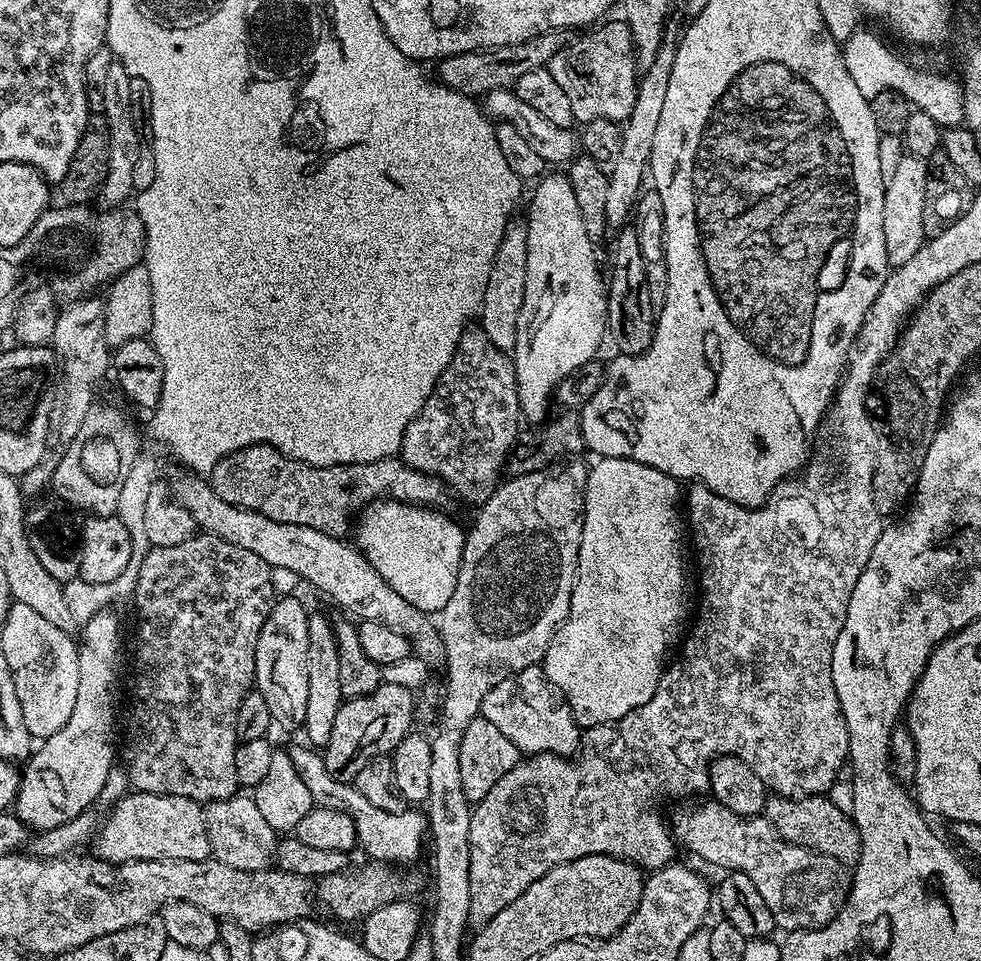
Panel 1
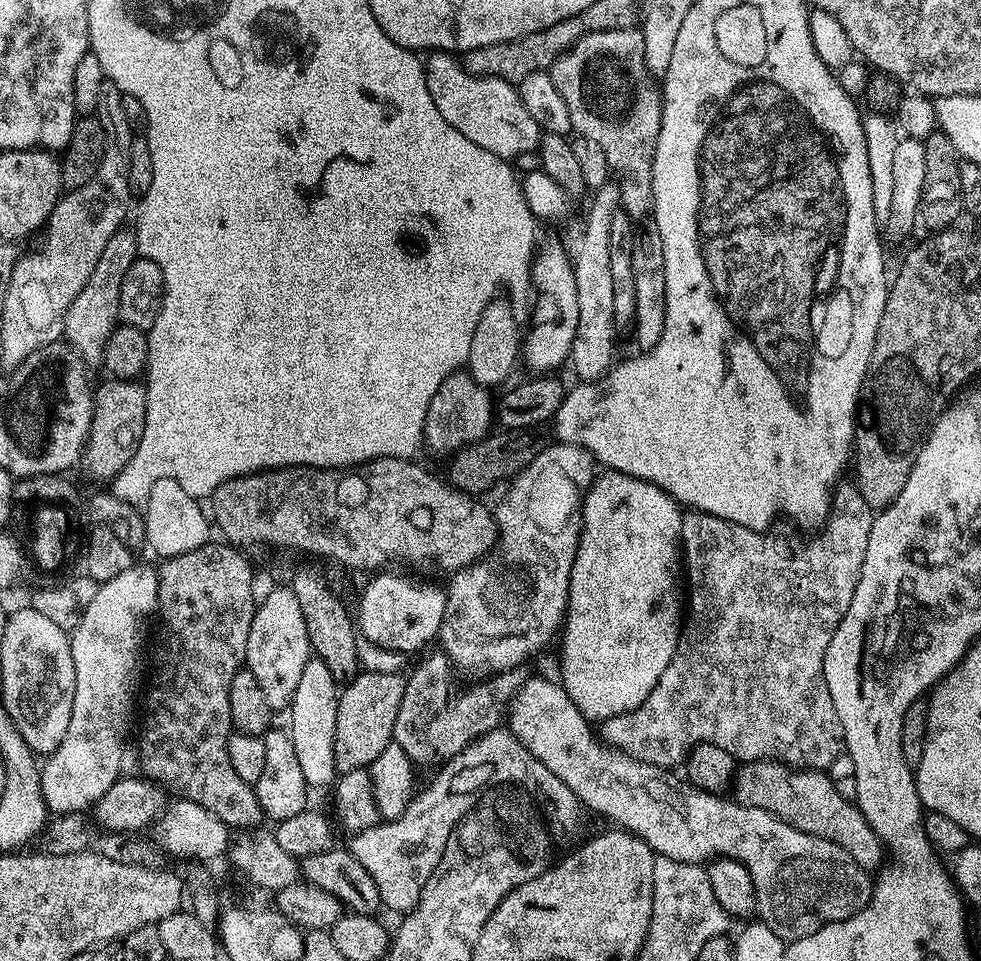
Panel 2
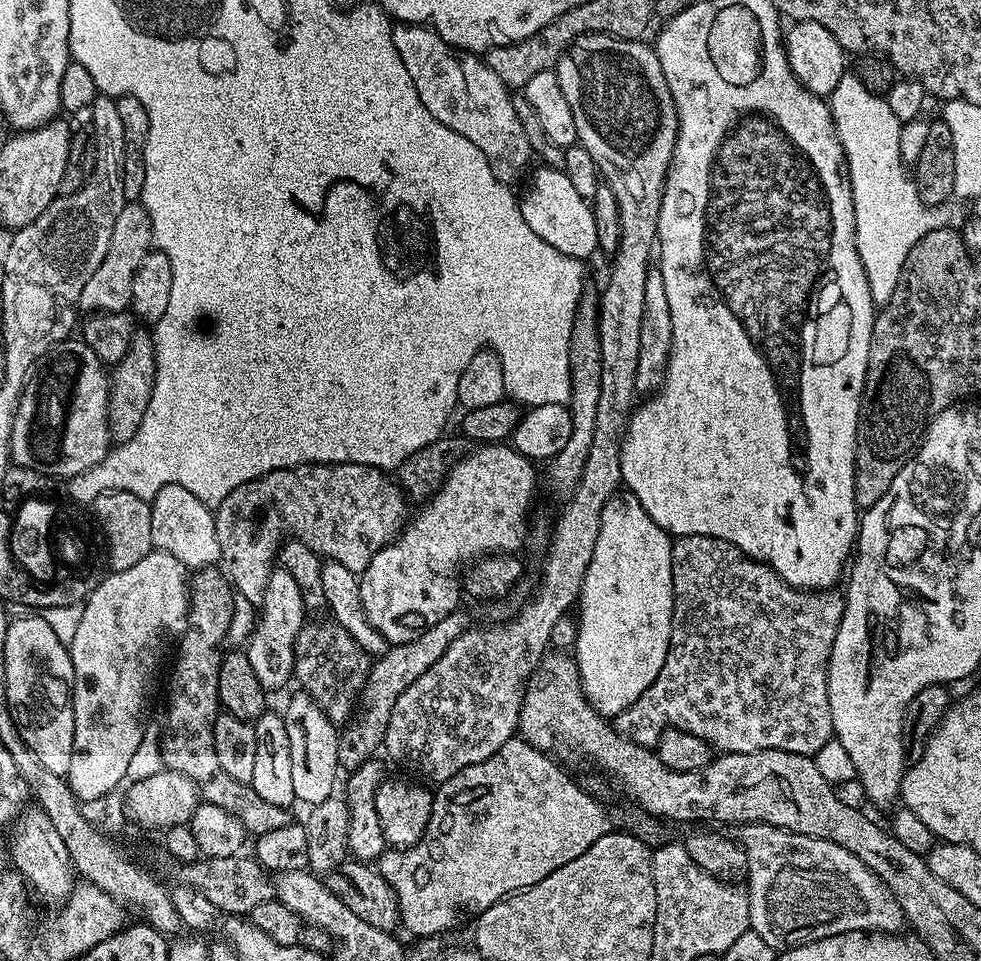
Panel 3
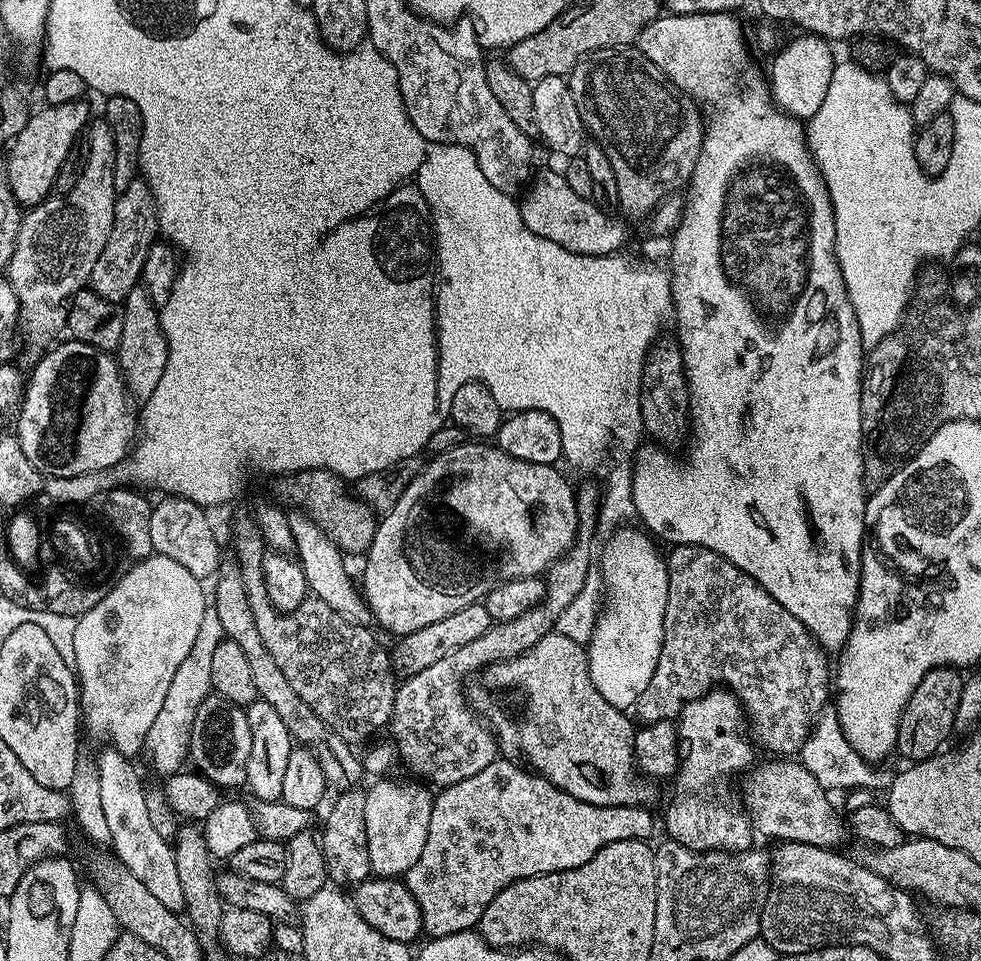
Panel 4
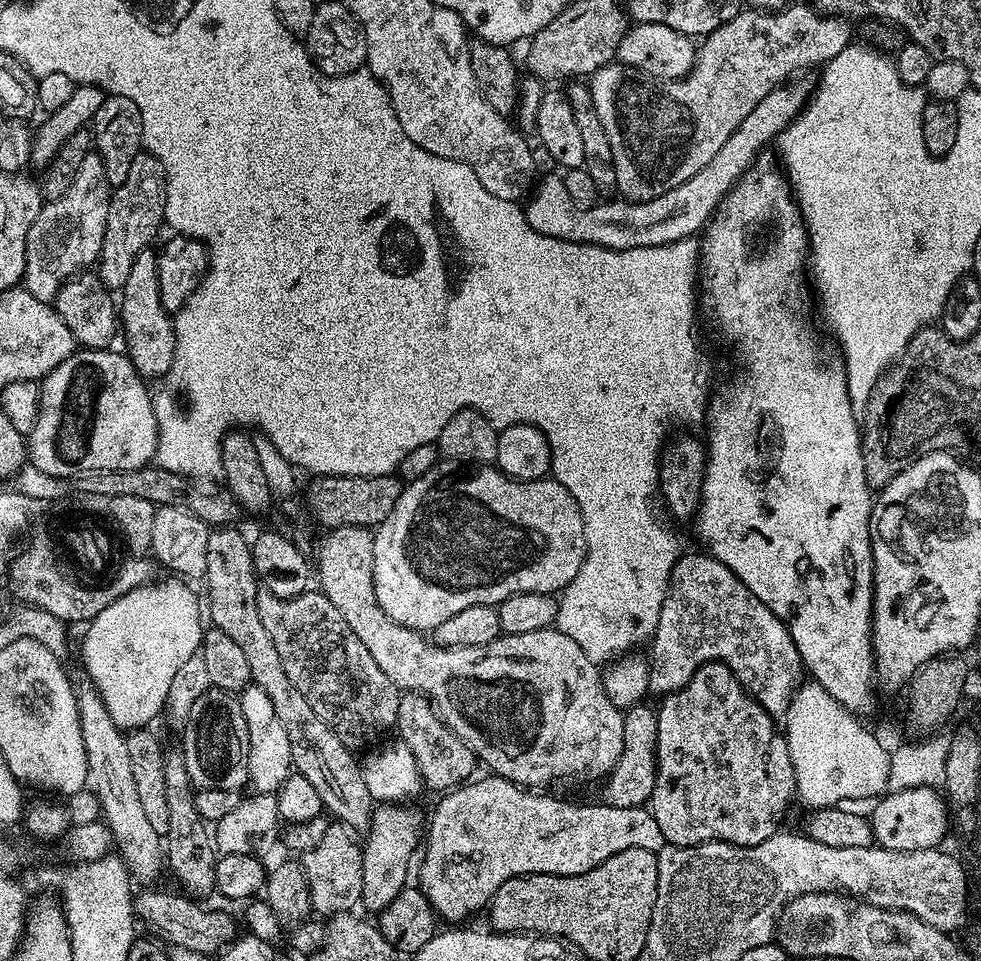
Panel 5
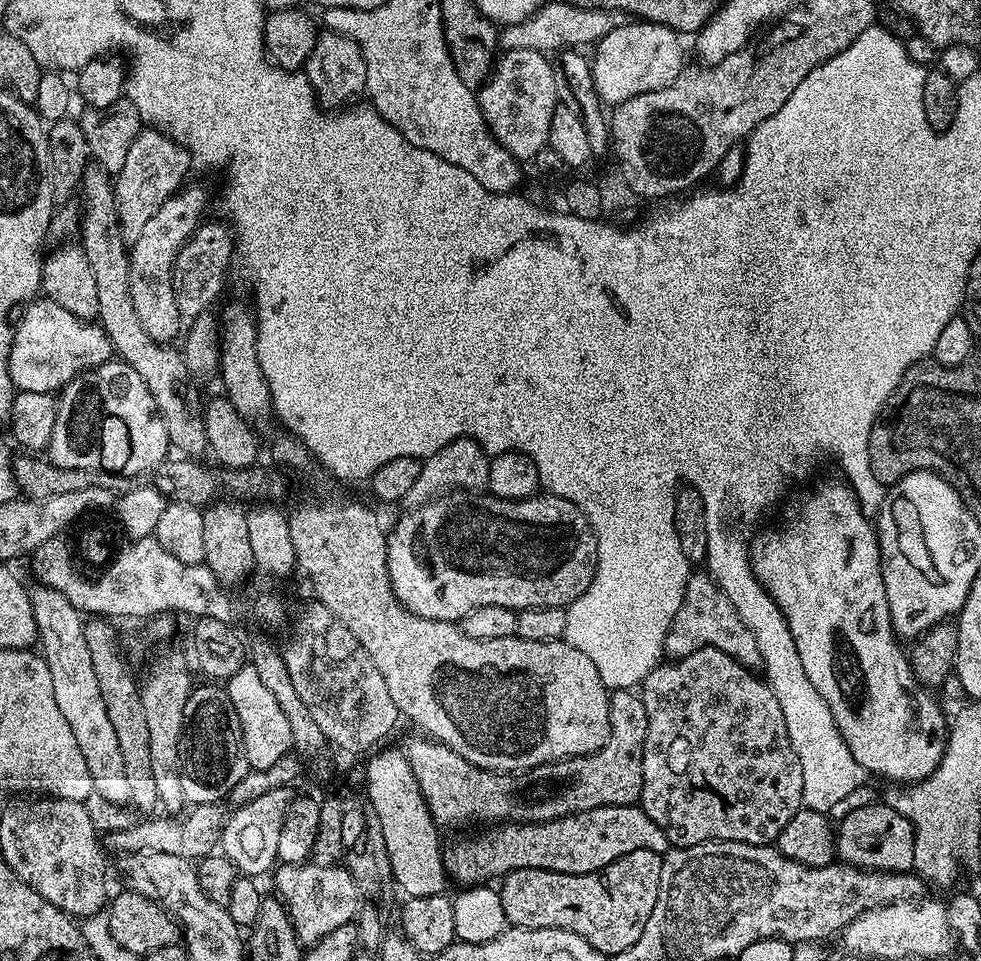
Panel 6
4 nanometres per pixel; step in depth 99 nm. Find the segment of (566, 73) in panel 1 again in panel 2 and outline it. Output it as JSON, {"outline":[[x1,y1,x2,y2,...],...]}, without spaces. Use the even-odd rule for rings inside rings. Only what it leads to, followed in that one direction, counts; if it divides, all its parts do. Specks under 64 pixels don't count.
{"outline":[[639,27,586,34,552,63,550,71,554,86,558,86,558,94,566,98,572,132,576,136,585,136,602,150,611,175,619,181,621,209,633,222,639,222,644,215,647,217,652,211,652,163,664,102,661,89,646,66,646,46,642,46]]}

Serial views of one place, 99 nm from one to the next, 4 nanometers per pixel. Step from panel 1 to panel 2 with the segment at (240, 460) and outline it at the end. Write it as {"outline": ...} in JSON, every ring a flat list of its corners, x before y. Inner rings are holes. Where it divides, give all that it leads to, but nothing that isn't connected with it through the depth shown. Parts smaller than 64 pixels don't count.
{"outline":[[380,456,377,460,367,460,365,464,357,464,347,468,306,468,293,466,290,468,269,468,263,472,251,472,248,476,236,476,233,480,227,480,213,490,210,503,210,516,220,527,220,532,227,543,240,550,256,548,259,544,269,544,272,548,298,548,310,554,316,554,328,558,346,568,352,570,377,571,384,563,394,558,404,560,433,560,440,568,445,568,448,574,455,574,460,569,470,566,475,560,481,560,483,556,492,551,496,544,496,518,491,507,479,504,479,499,473,498,469,493,461,492,460,489,452,487,451,484,440,480,432,472,427,472,420,464,415,464,415,459,390,458]]}

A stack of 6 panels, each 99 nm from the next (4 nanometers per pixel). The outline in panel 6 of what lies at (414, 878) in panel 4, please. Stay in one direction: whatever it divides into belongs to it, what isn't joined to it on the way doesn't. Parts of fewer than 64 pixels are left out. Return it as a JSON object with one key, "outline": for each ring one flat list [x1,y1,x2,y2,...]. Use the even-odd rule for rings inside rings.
{"outline":[[631,804,622,806,606,806,579,812,573,816,563,816,557,820,547,820,541,824,517,824,504,822,499,826,492,826,489,832,481,836,468,836,465,840,456,840,452,845,443,849,443,860,447,879,456,886,484,886,497,878,503,878,514,870,537,868,538,870,554,870,562,874,586,874,587,872,601,872,618,858,630,854,634,850,654,850,658,853,669,851,670,845,666,834,644,812,643,808]]}

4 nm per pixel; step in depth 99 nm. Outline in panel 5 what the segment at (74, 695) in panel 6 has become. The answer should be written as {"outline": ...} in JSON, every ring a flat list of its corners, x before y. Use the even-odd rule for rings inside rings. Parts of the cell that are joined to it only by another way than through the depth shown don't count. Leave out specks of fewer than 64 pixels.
{"outline":[[84,682,84,685,81,688,77,687,74,693,82,742,86,746,87,787,98,798,102,820,112,832,115,851,124,861,124,866,133,881,156,880,160,876,160,871,162,873,165,871,166,852,162,847,162,837,154,830,154,826,150,826,142,805,138,803,134,773,126,751,126,735,115,724,114,718,110,718,109,710,106,710,102,698,91,682]]}

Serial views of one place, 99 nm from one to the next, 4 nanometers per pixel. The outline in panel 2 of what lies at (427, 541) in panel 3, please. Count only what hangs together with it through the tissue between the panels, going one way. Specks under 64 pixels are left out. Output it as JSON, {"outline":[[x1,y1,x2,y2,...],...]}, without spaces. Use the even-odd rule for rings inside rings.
{"outline":[[386,571,373,575,373,580,365,586,360,596,360,609,354,612,354,624,361,637,379,648,412,654,439,637,446,592,443,587,435,588,432,584]]}

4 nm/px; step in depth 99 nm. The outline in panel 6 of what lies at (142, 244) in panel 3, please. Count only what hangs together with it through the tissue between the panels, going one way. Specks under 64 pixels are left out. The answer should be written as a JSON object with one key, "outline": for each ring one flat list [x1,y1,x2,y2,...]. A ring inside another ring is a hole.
{"outline":[[145,127,138,134,138,138,134,138,122,170,114,176,116,213,125,244,131,246,138,234,142,234,146,222,150,222,150,218,158,214,158,206,162,206,162,202,180,191,185,183,184,175,192,165,192,157,188,155,188,151,157,128]]}

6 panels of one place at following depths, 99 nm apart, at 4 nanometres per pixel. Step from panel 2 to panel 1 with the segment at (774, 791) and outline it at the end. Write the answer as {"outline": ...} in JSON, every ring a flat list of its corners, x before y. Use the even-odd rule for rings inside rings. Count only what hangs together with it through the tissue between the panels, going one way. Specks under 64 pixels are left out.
{"outline":[[773,795,764,812,786,842,834,858,842,865,855,865,860,858,860,831,851,815,845,809,843,812,834,801,828,799,827,795,807,796,801,800]]}

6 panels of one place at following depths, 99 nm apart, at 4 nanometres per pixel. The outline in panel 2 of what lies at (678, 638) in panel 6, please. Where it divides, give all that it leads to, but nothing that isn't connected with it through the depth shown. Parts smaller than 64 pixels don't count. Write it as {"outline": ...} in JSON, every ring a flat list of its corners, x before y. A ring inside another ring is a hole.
{"outline":[[837,483,832,494,832,510,828,513,826,523,815,533,816,536,805,548,792,548,784,540,775,540,772,534,755,532,746,526,738,526,734,522,726,522,722,518,714,518,705,512,691,510,683,513,684,521,680,531,682,560,686,565,686,619,680,629,680,641,674,650,674,658,670,658,670,666,662,670,662,678,658,678,658,686,650,690,646,702,626,714,618,714,614,718,601,723,598,735,610,748,653,764,665,770,675,769,675,764,683,765,688,759,695,744,713,744,722,746,736,757,737,761,777,760,789,768,807,768,809,770,826,770,844,751,844,735,842,722,838,722,838,710,834,710,834,702,830,698,830,690,824,677,824,659,830,646,830,638,838,630,846,610,850,610,850,598,854,598,854,590,858,586,858,578,862,574,862,558,866,558,866,542,870,542,870,526,874,510,862,498,855,483]]}

